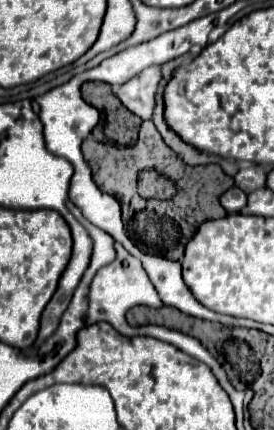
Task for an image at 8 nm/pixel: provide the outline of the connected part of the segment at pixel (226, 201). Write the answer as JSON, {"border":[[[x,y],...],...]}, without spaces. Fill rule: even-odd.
{"border":[[[231,187],[221,195],[221,205],[227,213],[239,213],[247,205],[247,195],[239,187]]]}

